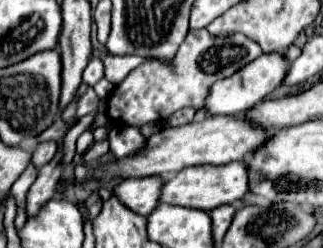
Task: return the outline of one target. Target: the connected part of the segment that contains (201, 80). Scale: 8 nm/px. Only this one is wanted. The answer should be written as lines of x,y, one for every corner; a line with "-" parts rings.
189,30
177,56
173,58
173,68
161,66
155,60
147,60
145,64
141,64
111,90
107,98
107,114
115,124
139,128
141,124
159,122
159,118
165,120
185,106
201,110
213,82
235,74
261,54
261,46
243,34
233,32
211,36
207,30

